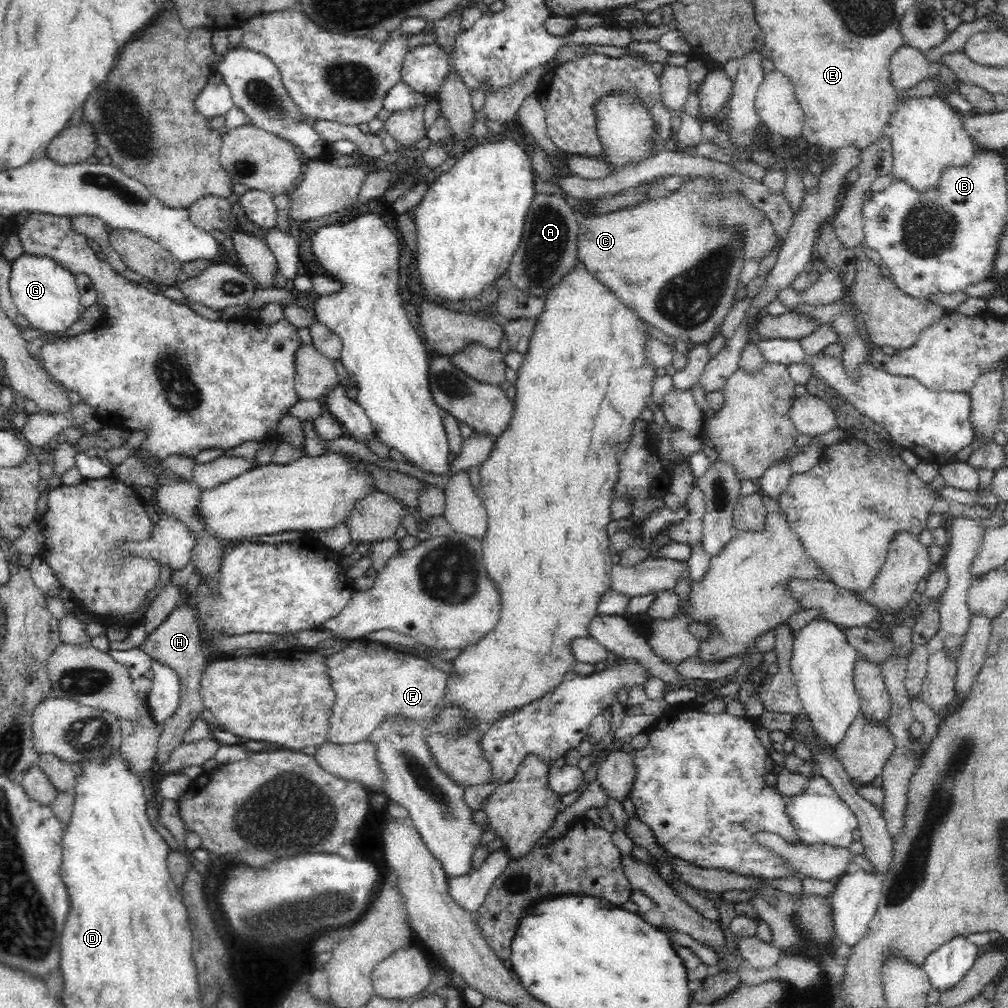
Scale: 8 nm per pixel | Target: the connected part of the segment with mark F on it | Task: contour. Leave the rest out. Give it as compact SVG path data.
M367 638L351 639L342 650L324 657L324 662L335 694L326 736L331 743L368 741L374 730L392 717L427 723L438 712L447 687L446 674L428 661Z

